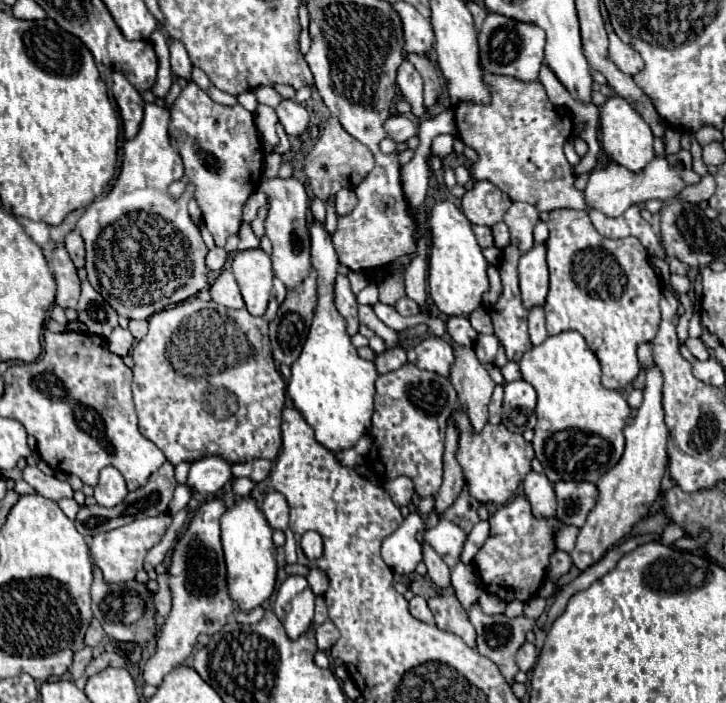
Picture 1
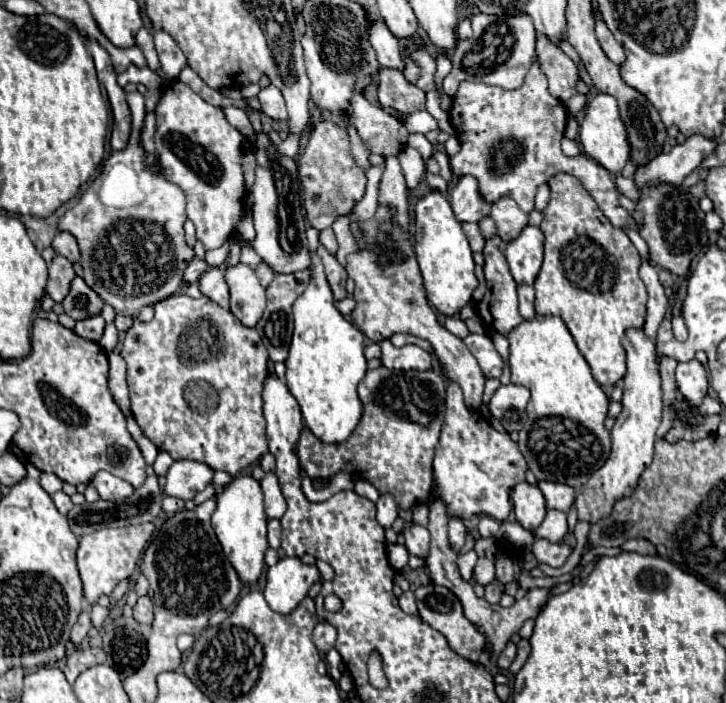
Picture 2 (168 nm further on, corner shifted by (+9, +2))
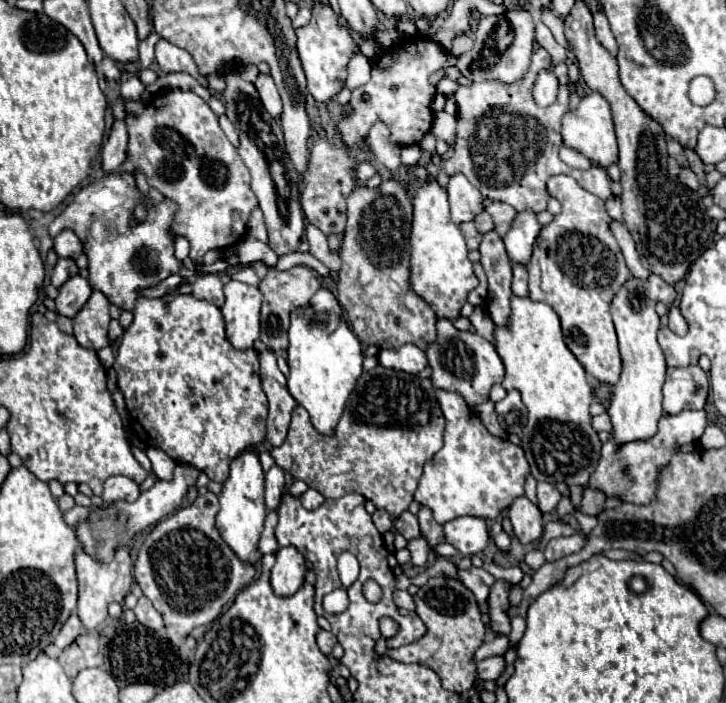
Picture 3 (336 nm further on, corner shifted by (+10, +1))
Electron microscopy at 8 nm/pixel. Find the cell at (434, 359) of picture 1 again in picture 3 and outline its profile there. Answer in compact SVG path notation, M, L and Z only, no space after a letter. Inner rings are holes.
M402 345L400 349L382 349L378 361L388 369L406 371L412 375L418 375L428 365L424 351L416 345Z

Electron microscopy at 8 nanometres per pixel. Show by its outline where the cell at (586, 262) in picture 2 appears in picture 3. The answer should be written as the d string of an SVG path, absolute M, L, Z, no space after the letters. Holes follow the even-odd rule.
M570 175L550 177L548 193L560 201L562 211L554 215L552 223L542 227L534 243L534 255L526 267L530 275L530 299L548 303L558 313L566 345L586 373L600 383L614 385L620 379L622 361L610 303L632 273L620 255L620 247L610 229L612 219L600 197L582 189Z

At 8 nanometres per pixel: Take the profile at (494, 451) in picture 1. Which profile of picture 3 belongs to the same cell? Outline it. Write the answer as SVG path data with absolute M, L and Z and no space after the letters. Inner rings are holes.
M438 389L436 395L440 401L442 413L446 417L444 447L424 465L424 475L420 479L420 485L416 489L414 499L420 501L422 505L430 507L436 523L440 523L440 525L444 525L456 517L462 517L462 515L472 515L472 517L482 517L482 519L498 519L502 515L502 511L510 507L512 499L524 495L524 483L530 473L524 451L520 445L514 445L506 439L490 435L488 429L482 425L482 421L466 405L466 401L460 393Z

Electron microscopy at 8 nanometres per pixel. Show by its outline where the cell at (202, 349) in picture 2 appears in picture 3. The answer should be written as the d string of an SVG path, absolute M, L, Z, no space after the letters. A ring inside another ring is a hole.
M174 291L156 299L140 297L136 301L134 321L124 331L114 363L118 389L126 399L138 439L146 447L166 451L178 463L194 465L216 483L228 479L232 459L264 441L268 413L258 375L258 351L254 347L242 351L232 347L224 327L222 311L214 303L196 299L194 295Z

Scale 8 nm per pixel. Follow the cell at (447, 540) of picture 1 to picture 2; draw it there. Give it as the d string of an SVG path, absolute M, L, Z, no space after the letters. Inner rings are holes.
M451 518L449 520L449 540L451 540L451 548L455 552L459 552L461 546L465 544L465 536L467 536L467 526L463 524L463 520Z

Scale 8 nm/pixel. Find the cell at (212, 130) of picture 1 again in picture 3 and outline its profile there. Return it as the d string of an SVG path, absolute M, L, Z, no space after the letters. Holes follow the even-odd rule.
M170 89L158 95L138 117L126 119L128 123L128 159L120 167L122 171L142 171L152 187L156 187L164 197L178 203L178 213L172 223L172 233L182 235L190 241L190 259L202 263L202 257L212 249L224 249L236 245L244 233L250 211L258 205L256 195L250 187L250 171L244 165L236 147L226 139L218 125L218 117L192 91Z

